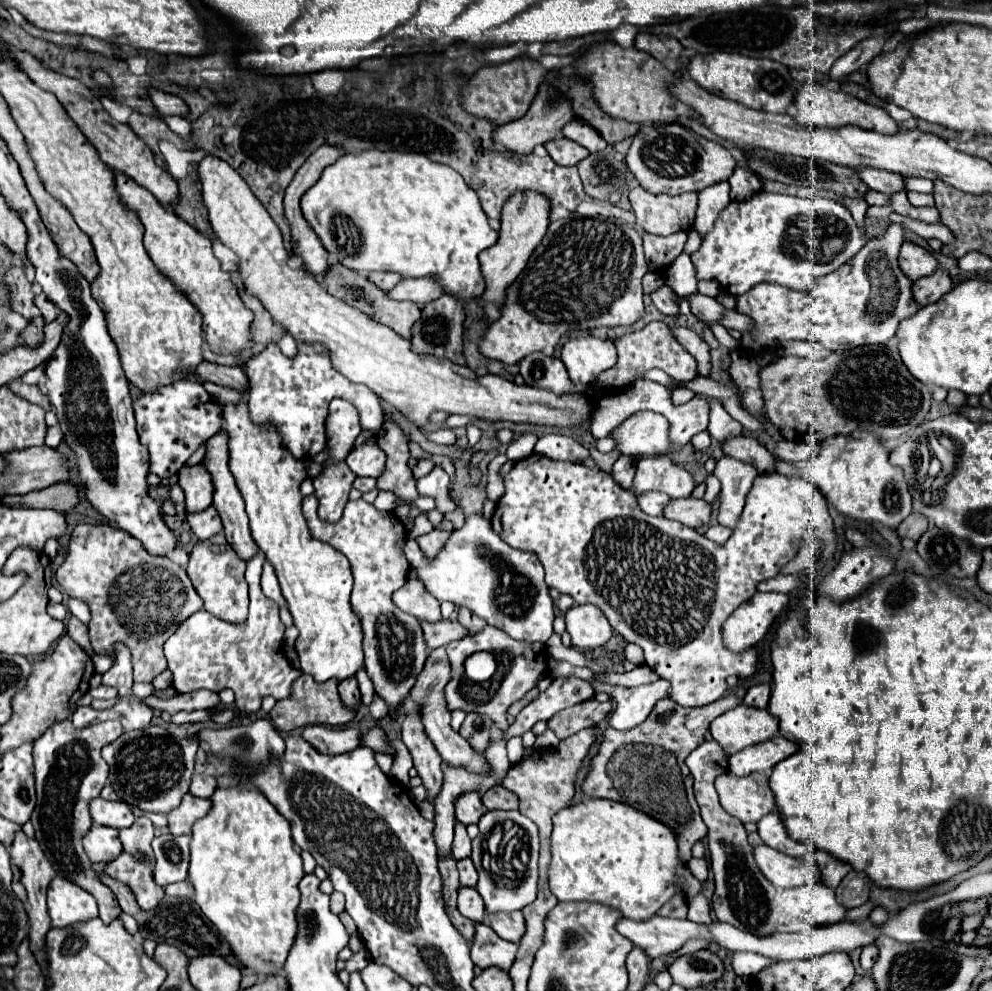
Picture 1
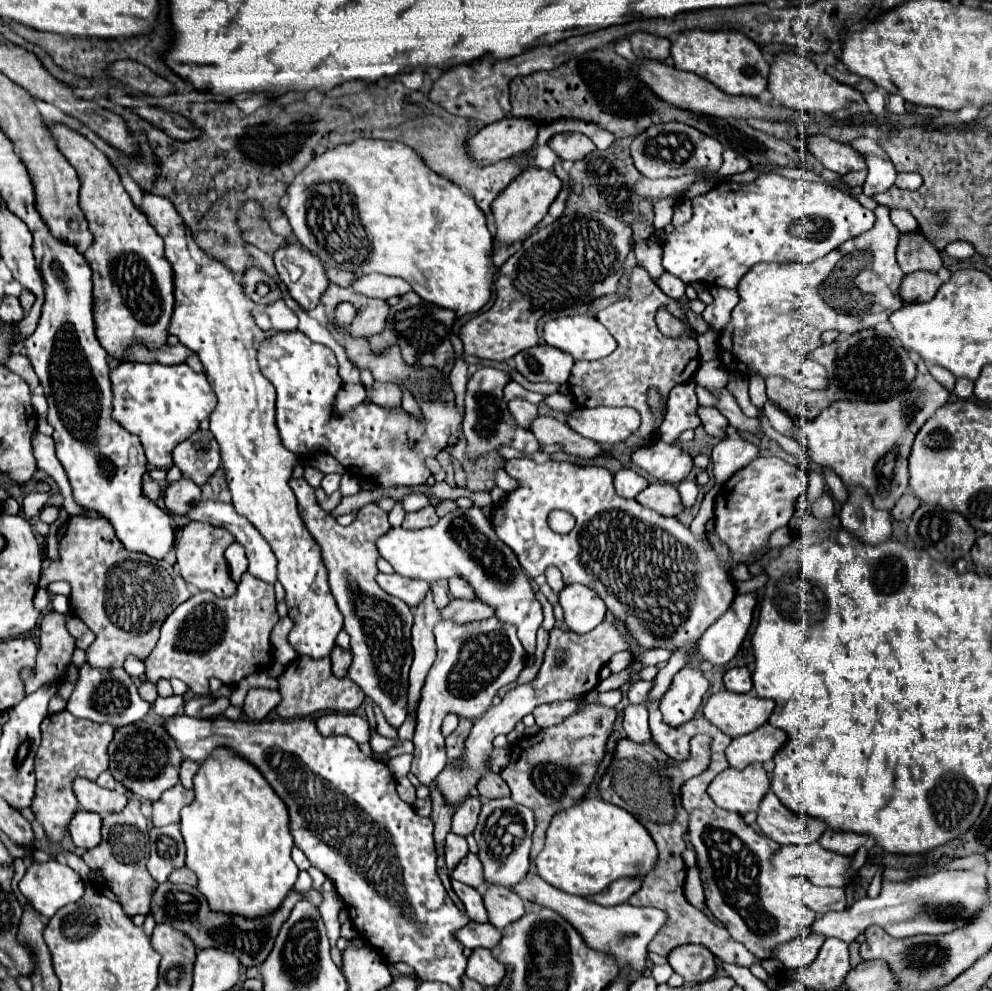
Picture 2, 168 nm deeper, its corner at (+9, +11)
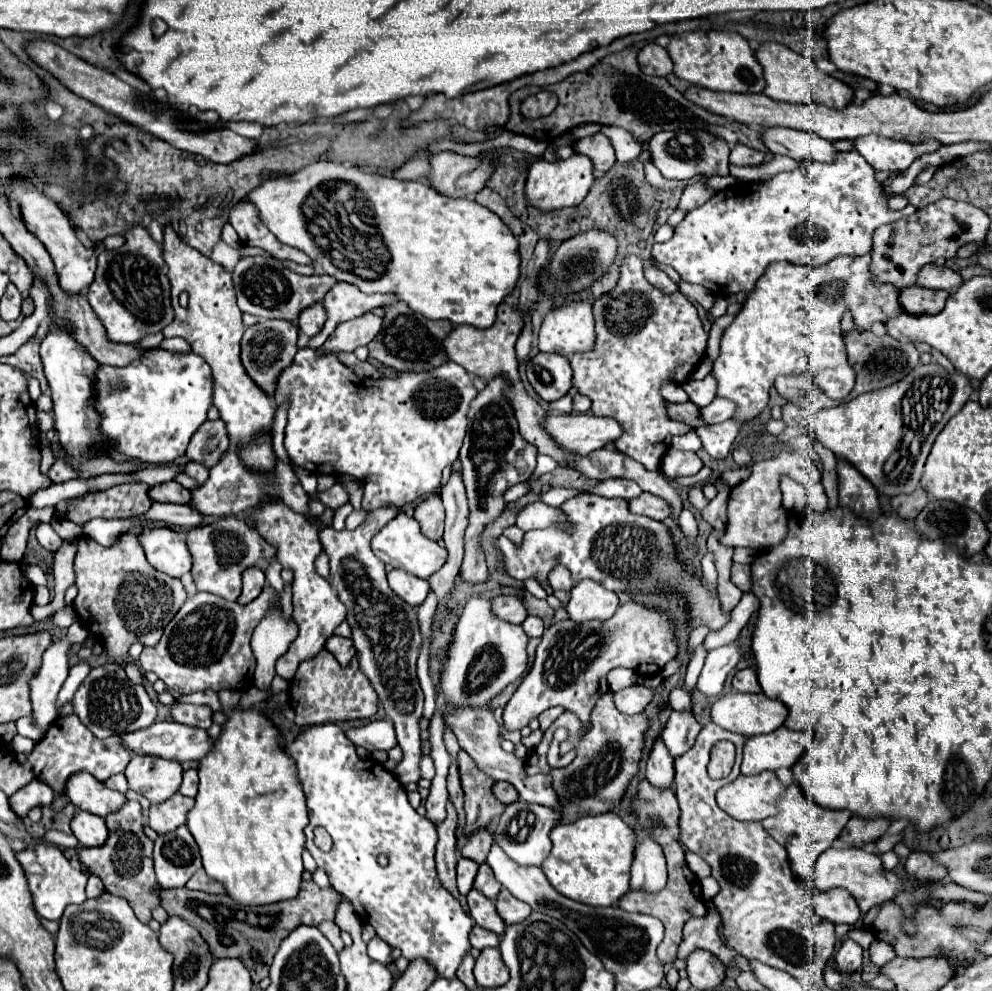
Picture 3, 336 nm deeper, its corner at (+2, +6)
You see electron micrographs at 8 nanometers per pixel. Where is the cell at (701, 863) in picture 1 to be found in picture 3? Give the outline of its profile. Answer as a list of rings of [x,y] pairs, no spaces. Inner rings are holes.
[[[708,906],[708,912],[704,916],[690,918],[684,926],[684,936],[682,936],[682,944],[678,950],[678,958],[684,960],[692,950],[704,948],[712,952],[714,956],[718,956],[724,966],[738,968],[736,958],[740,954],[730,950],[730,946],[720,938],[720,926],[722,926],[722,916],[712,906]]]

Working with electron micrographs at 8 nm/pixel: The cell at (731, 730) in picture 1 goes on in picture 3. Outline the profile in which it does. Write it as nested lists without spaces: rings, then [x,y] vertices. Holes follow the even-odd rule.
[[[730,692],[714,702],[710,716],[714,724],[750,738],[780,728],[788,716],[788,708],[764,694]]]

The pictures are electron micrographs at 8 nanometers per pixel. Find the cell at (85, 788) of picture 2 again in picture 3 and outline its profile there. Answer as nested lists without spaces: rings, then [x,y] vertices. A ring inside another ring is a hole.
[[[88,772],[72,774],[72,778],[66,782],[66,794],[74,806],[102,818],[106,818],[114,810],[120,810],[126,802],[122,792],[106,788],[100,780],[92,778],[92,774]]]

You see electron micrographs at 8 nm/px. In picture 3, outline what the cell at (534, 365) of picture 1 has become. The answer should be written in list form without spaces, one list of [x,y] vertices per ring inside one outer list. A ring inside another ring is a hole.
[[[536,354],[526,362],[526,376],[542,400],[552,402],[568,394],[572,388],[572,368],[566,356]]]

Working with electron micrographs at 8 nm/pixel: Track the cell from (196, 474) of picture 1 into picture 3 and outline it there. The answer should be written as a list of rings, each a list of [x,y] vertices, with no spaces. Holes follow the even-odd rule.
[[[206,420],[192,436],[186,456],[192,462],[212,468],[220,460],[220,456],[228,450],[228,446],[230,446],[230,442],[228,442],[228,434],[224,430],[224,422]]]

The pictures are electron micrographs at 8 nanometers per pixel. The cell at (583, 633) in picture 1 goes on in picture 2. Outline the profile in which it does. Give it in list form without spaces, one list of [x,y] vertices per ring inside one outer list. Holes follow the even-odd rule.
[[[565,585],[559,593],[559,603],[565,613],[565,623],[575,633],[589,633],[605,619],[605,603],[587,585]]]

